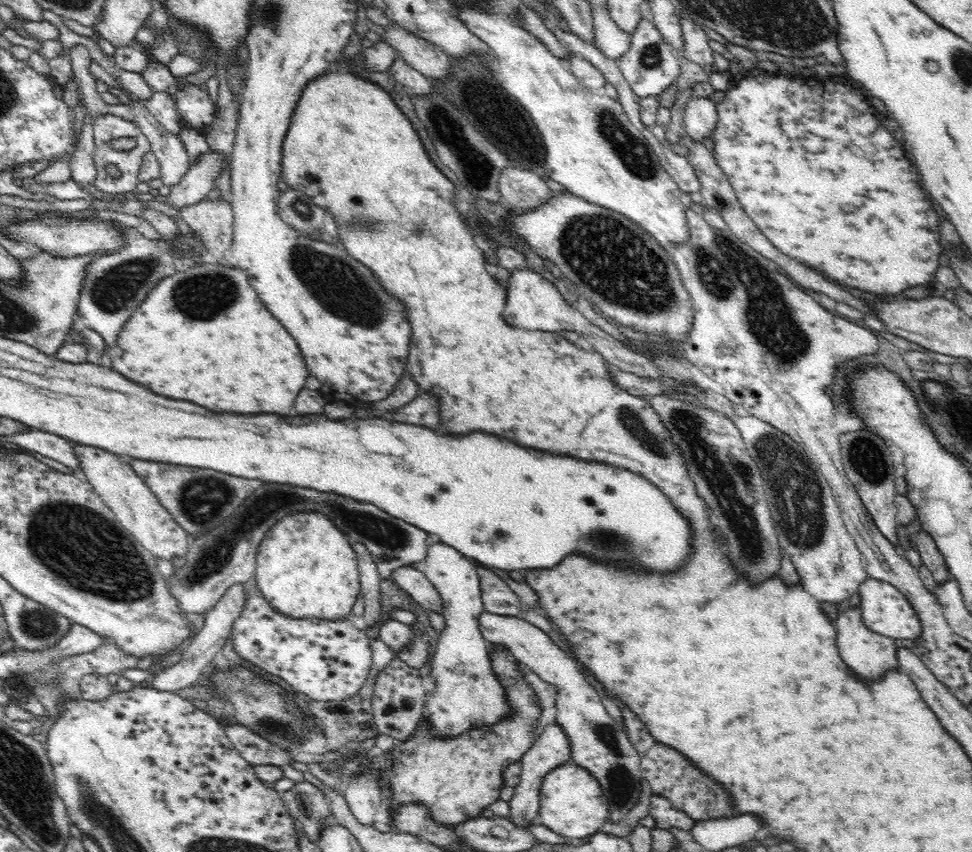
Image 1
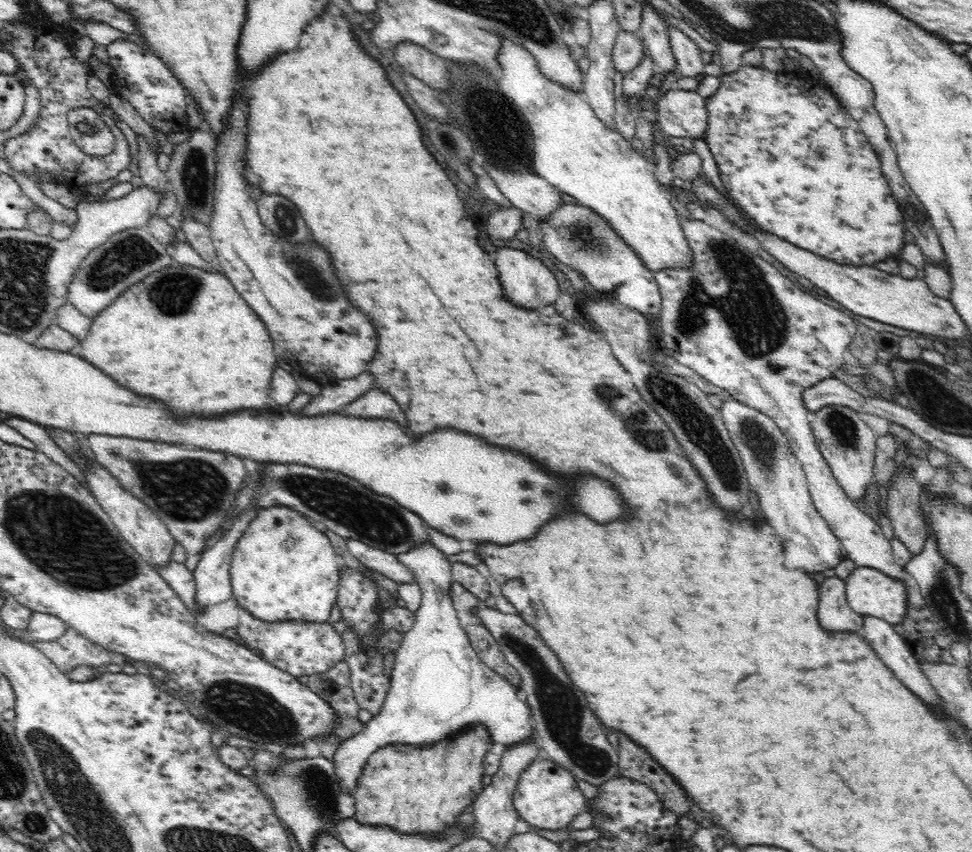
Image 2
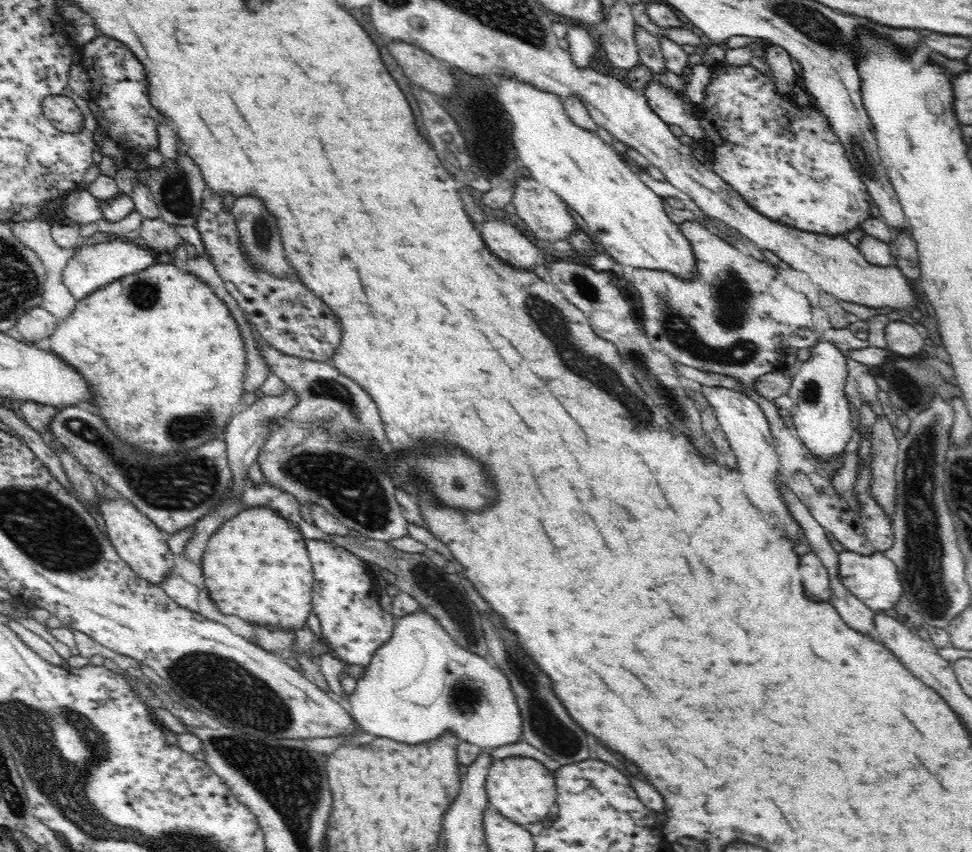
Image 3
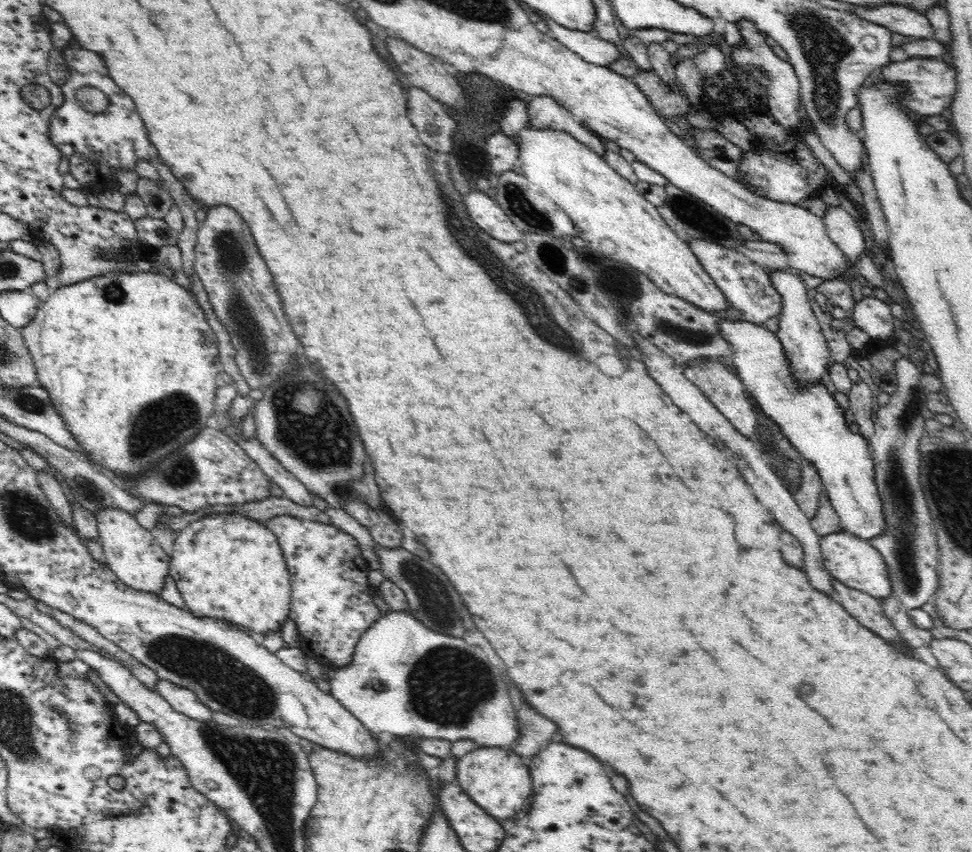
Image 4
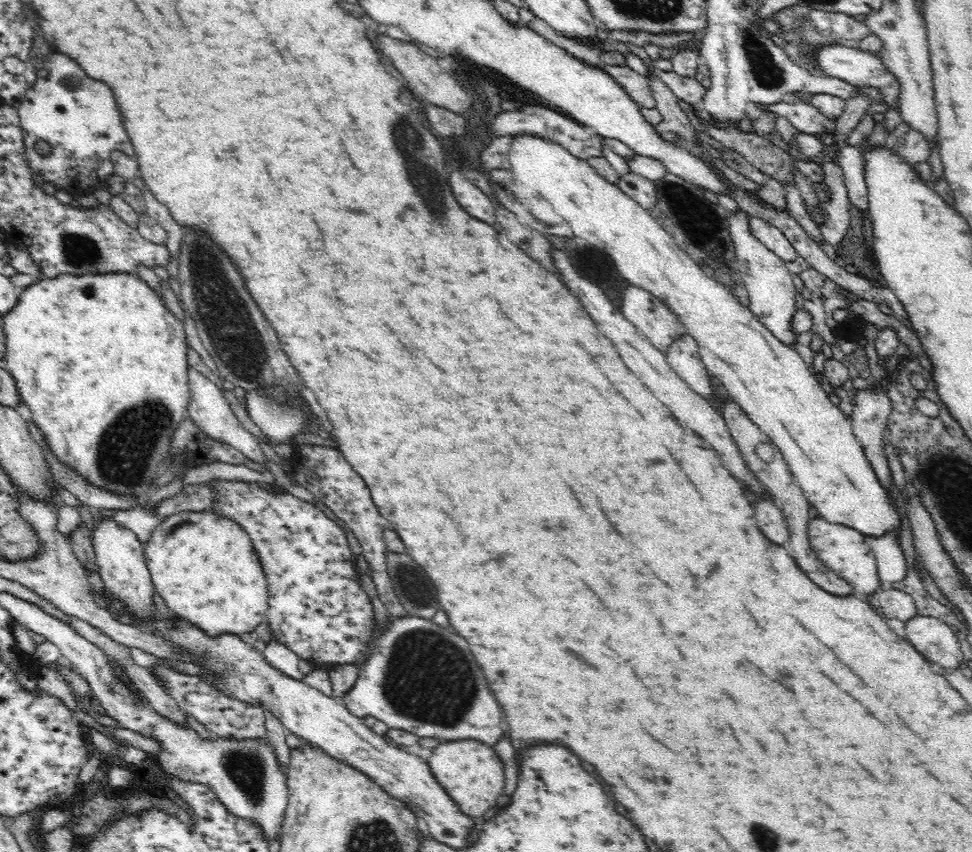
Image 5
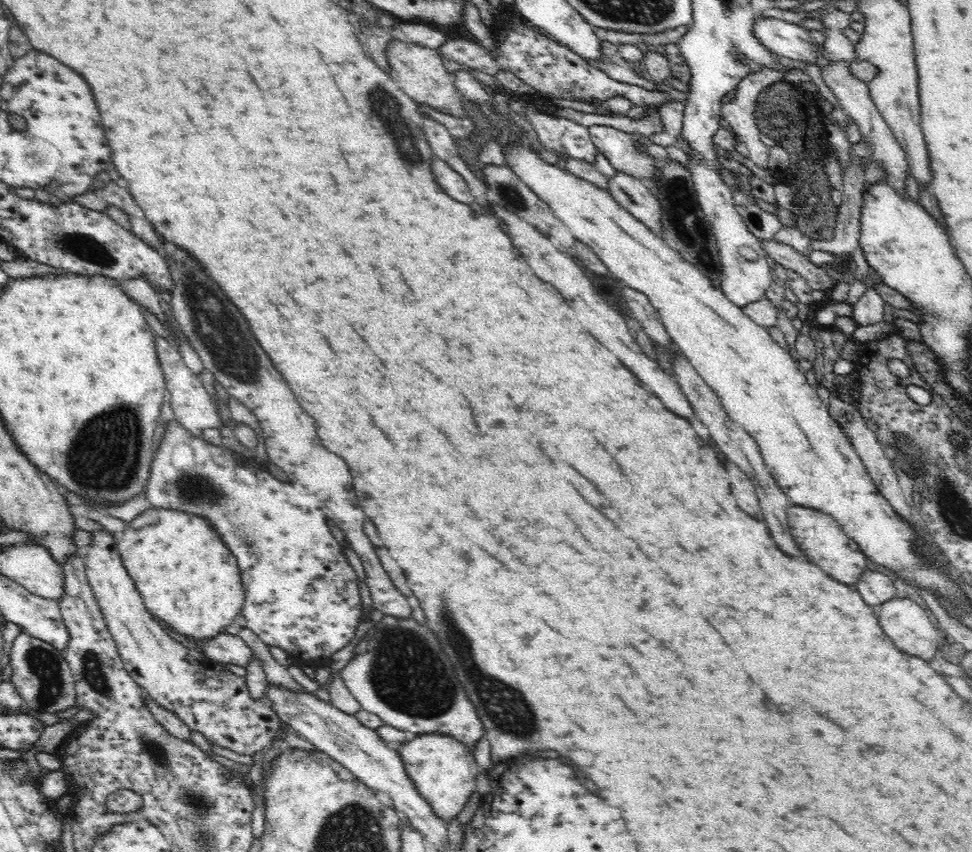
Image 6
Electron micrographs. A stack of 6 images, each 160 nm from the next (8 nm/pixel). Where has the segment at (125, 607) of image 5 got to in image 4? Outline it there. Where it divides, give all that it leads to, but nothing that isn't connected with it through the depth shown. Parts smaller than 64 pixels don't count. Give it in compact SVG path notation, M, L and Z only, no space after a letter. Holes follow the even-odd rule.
M107 508L96 513L97 525L99 532L99 542L102 544L104 556L106 557L105 566L113 571L113 574L121 580L125 586L135 588L137 591L144 591L150 593L159 593L164 586L165 580L168 576L168 554L156 543L156 538L152 534L152 530L148 530L136 519L135 515L123 510Z

